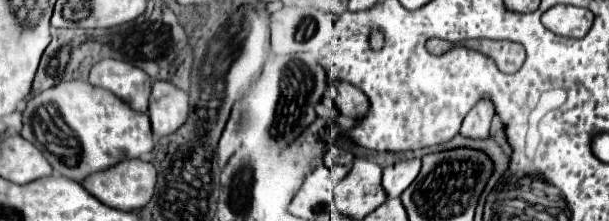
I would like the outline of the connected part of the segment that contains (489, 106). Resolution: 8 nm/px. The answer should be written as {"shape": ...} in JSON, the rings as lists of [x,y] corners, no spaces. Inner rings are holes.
{"shape":[[[483,97],[481,101],[477,101],[477,105],[463,119],[461,133],[469,135],[469,137],[487,137],[493,115],[495,115],[493,103],[489,103],[489,99]]]}

